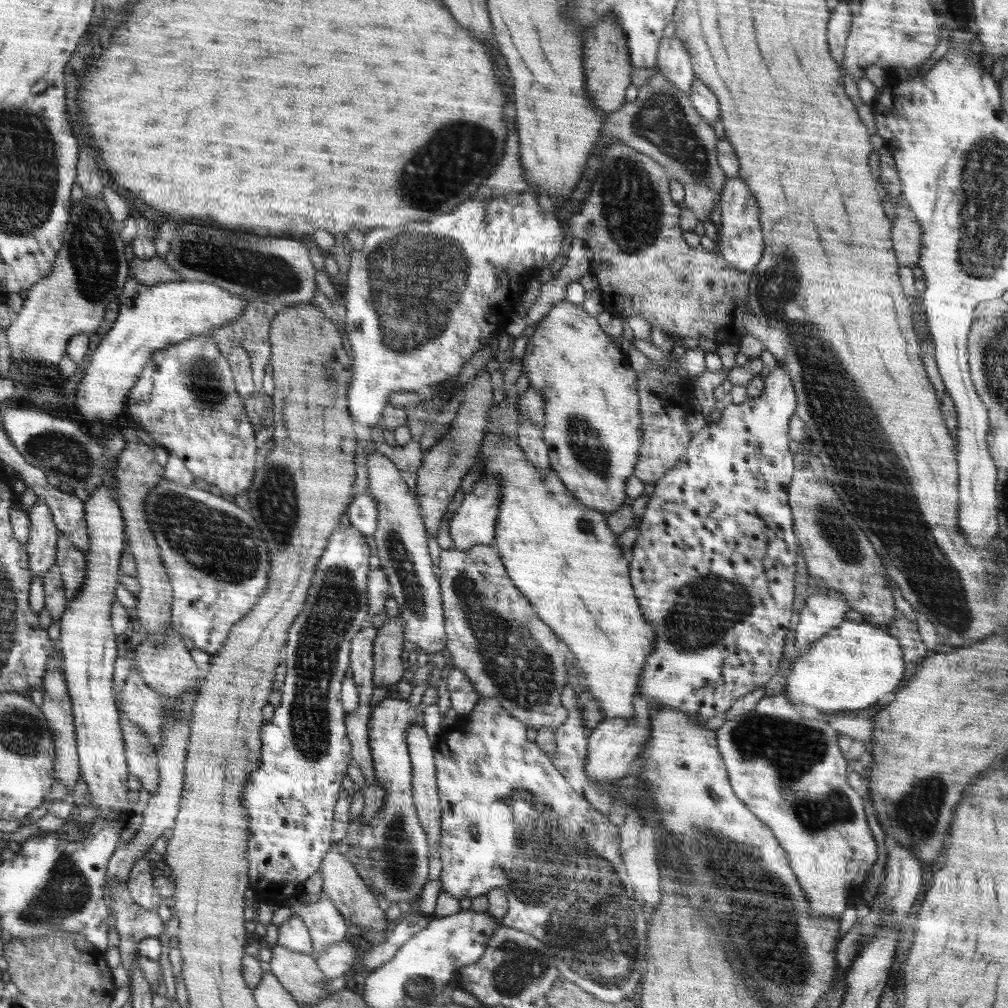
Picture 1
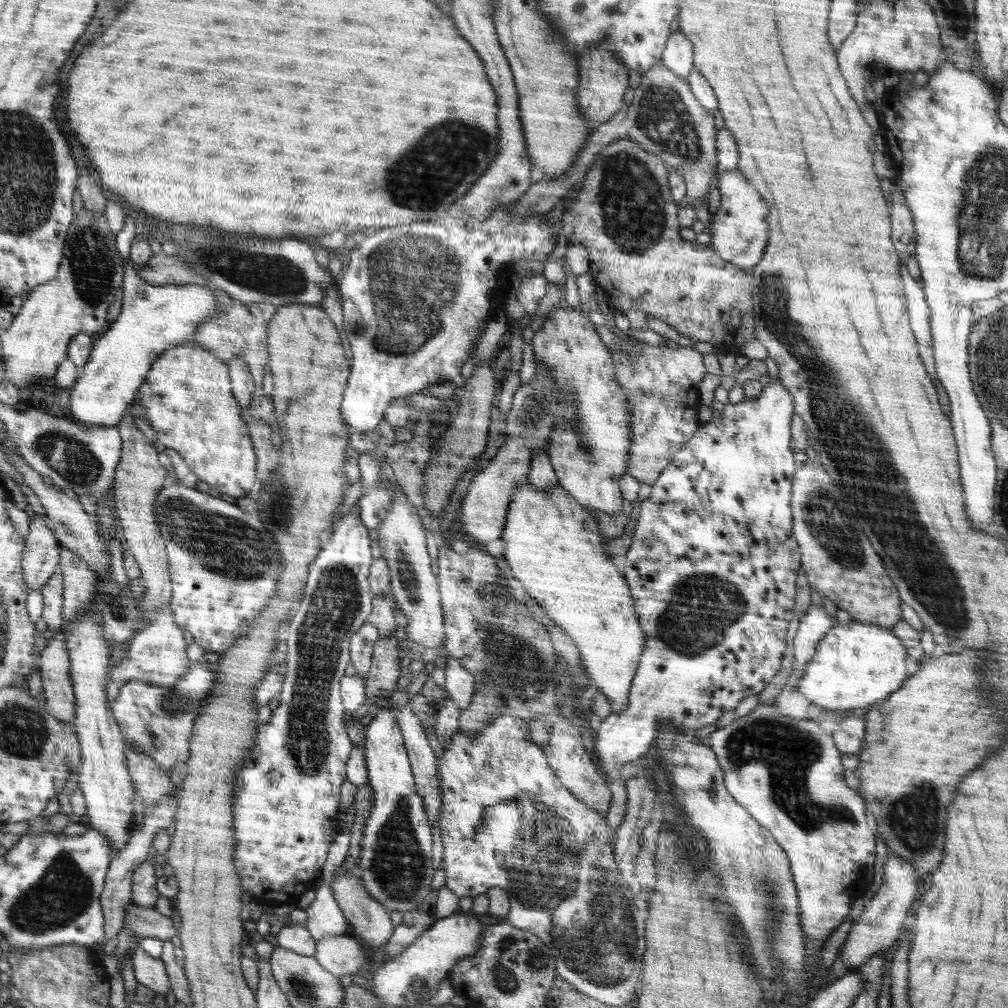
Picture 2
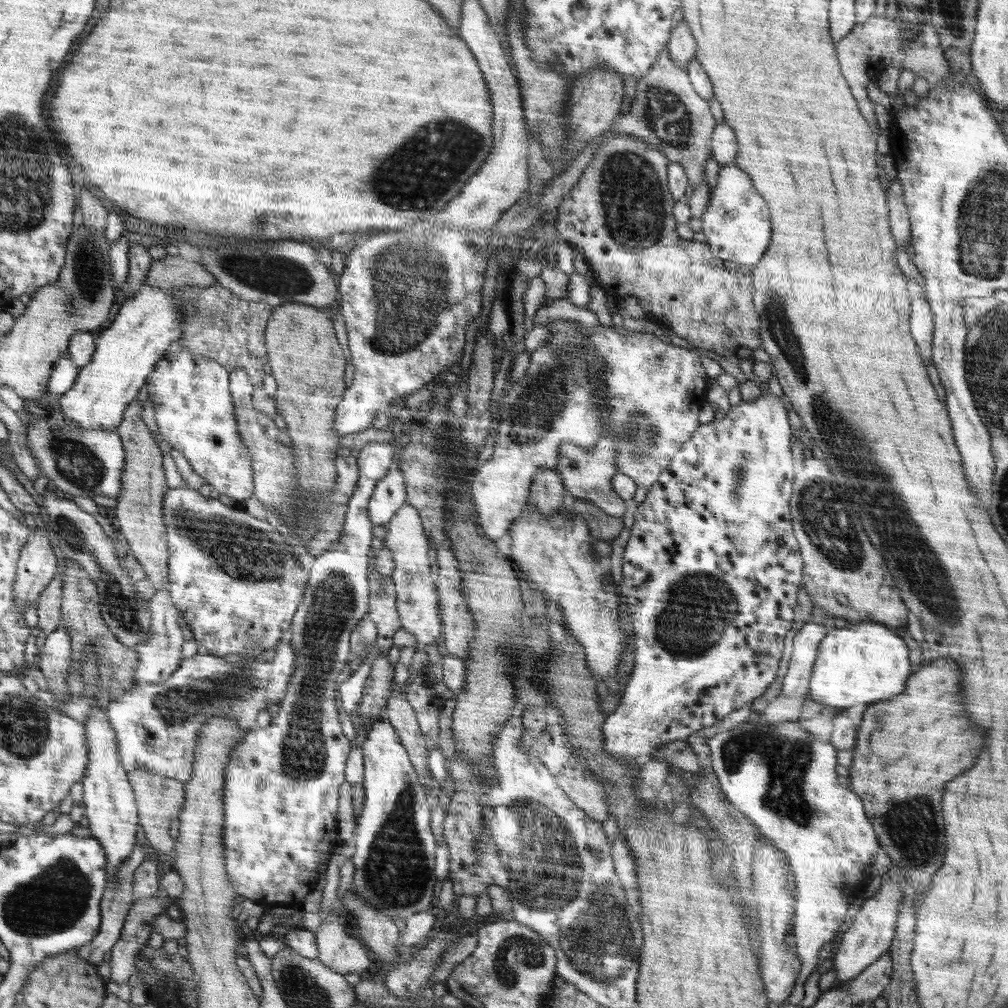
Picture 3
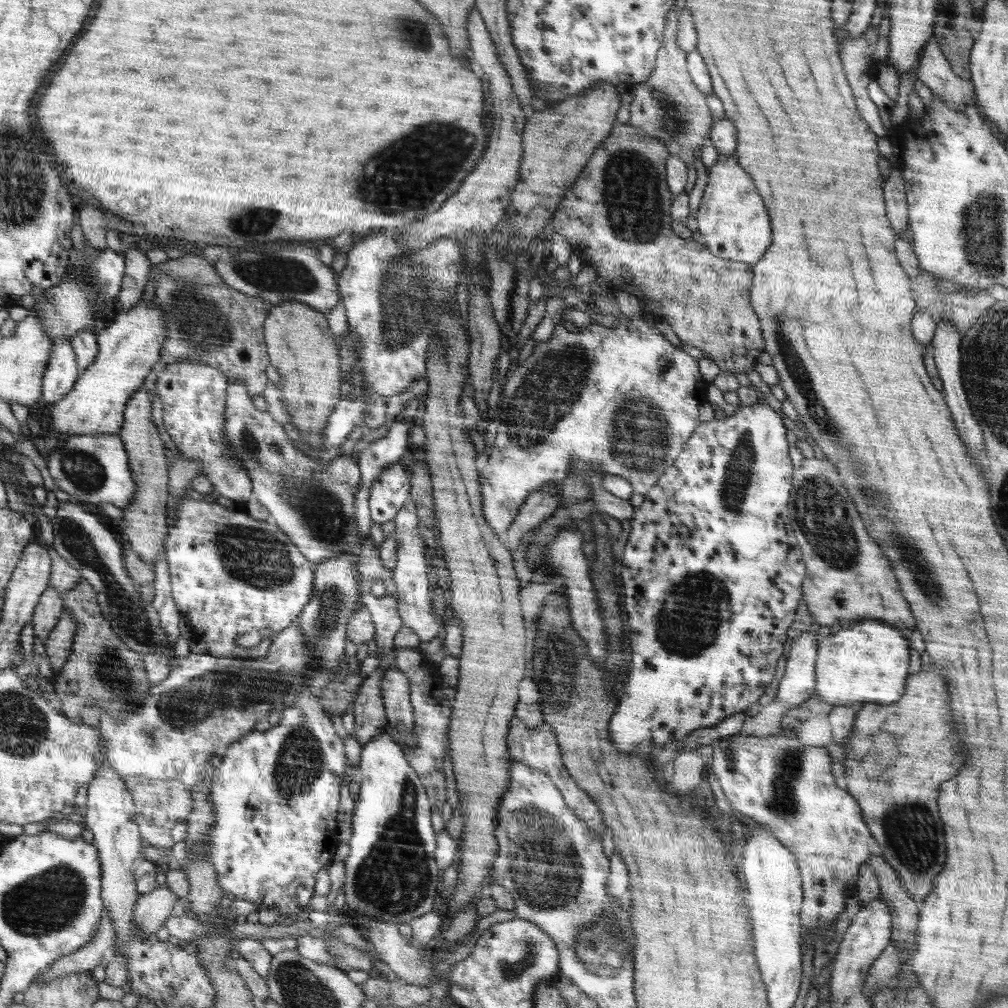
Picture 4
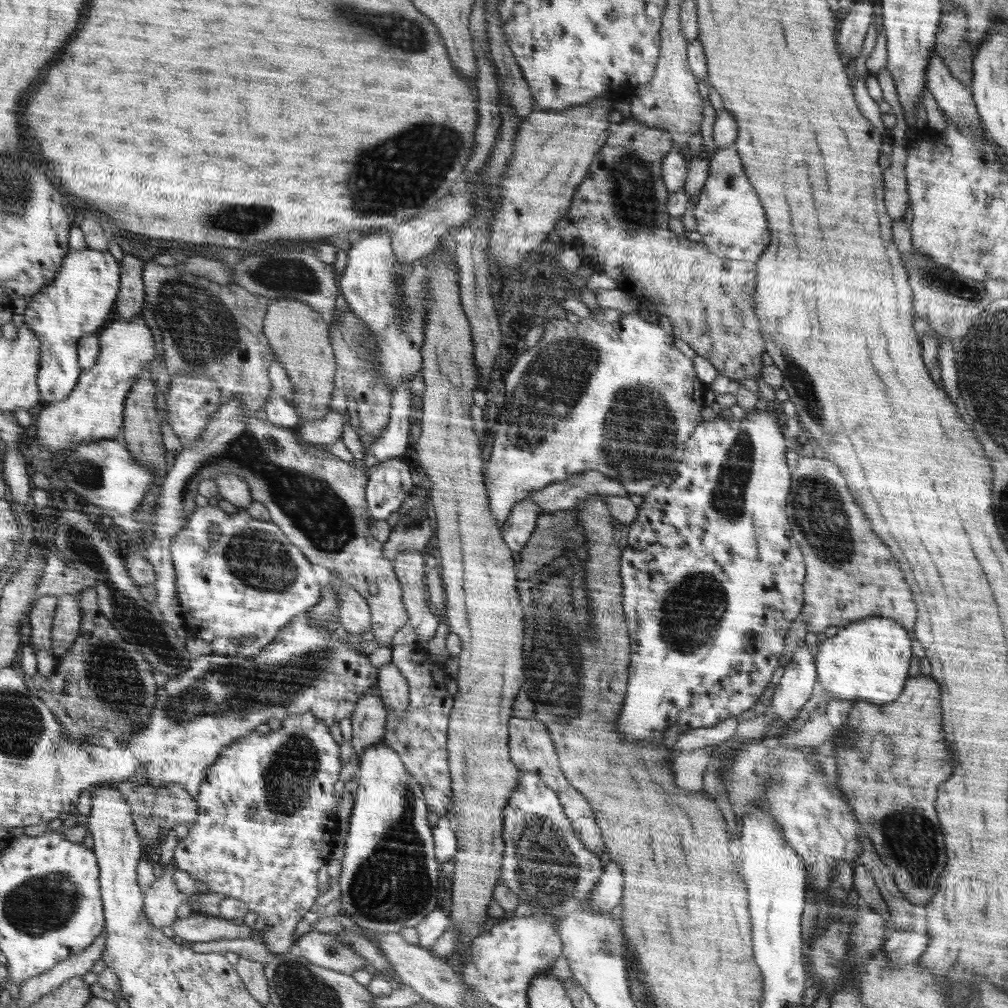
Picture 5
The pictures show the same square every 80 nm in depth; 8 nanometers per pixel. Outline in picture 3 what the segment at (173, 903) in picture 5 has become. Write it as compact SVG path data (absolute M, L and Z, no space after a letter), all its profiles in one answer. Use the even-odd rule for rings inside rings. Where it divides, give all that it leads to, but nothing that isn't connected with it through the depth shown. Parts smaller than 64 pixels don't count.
M155 894L152 898L136 900L131 905L121 935L110 950L112 982L126 983L135 973L135 959L152 934L151 924L158 915L166 914L167 909L162 903Z

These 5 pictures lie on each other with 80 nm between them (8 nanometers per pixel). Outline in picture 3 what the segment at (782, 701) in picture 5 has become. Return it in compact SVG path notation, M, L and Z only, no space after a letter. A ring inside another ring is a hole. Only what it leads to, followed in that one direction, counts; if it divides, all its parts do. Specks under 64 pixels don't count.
M812 619L796 632L787 673L782 679L782 696L809 698L808 686L810 686L812 667L818 654L820 641L826 633L823 624L816 624Z

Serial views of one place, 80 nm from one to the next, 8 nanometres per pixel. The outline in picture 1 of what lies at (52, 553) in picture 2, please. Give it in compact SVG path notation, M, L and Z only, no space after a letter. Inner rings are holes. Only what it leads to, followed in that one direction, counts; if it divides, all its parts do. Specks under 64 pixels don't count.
M44 499L38 500L28 511L30 523L28 554L32 574L43 580L50 566L56 565L59 530L54 524L52 513Z

